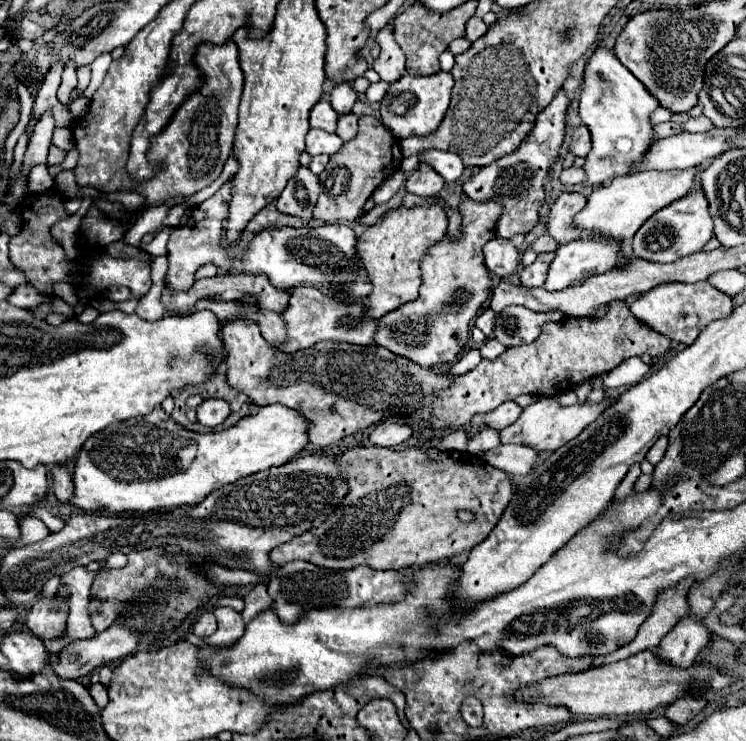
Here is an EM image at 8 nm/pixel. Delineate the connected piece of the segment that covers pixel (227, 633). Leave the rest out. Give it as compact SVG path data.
M216 607L214 609L218 629L210 637L196 637L188 635L188 641L194 645L210 645L210 647L230 647L244 635L244 621L238 611L230 607Z

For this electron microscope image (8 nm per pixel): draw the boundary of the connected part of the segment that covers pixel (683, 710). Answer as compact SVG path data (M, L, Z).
M682 697L676 703L672 703L666 709L666 719L676 723L676 725L686 725L690 719L694 719L702 709L706 707L704 699L696 699L696 697Z

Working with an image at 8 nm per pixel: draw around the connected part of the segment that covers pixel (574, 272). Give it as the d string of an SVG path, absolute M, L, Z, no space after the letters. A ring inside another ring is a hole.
M580 239L560 245L556 259L550 265L546 291L560 291L572 285L572 281L586 281L588 277L610 271L620 255L620 243L616 241L592 241Z

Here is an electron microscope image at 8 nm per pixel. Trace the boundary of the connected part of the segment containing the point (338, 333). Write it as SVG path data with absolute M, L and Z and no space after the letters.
M296 287L282 315L288 327L288 345L286 345L288 353L310 349L318 341L344 341L344 343L354 343L354 345L374 345L376 341L372 341L372 337L376 335L376 329L380 327L380 321L368 315L366 303L336 301L334 297L313 287Z

